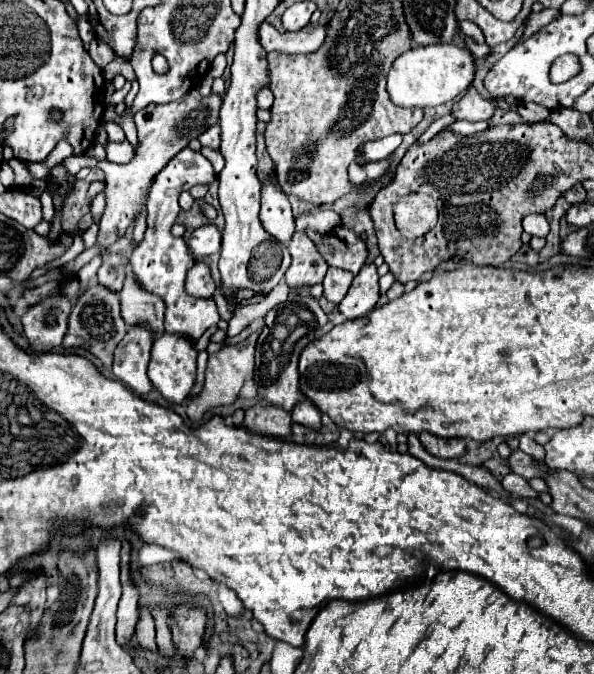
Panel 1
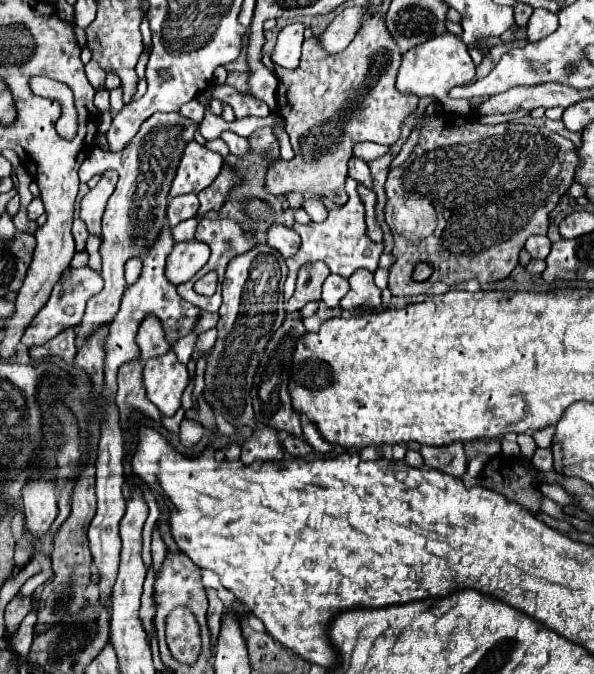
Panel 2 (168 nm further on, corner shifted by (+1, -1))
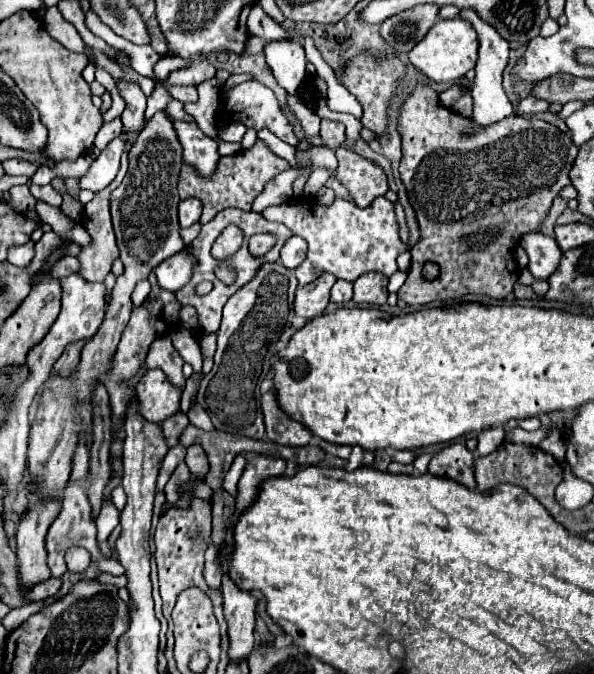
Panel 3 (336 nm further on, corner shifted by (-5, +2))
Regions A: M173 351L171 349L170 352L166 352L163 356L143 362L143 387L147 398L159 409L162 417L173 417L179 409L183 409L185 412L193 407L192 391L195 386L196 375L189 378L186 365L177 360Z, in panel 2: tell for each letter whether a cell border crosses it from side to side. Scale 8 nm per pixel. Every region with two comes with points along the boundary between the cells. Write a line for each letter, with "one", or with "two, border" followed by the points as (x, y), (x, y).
A: two, border (190, 378), (180, 395), (181, 408)

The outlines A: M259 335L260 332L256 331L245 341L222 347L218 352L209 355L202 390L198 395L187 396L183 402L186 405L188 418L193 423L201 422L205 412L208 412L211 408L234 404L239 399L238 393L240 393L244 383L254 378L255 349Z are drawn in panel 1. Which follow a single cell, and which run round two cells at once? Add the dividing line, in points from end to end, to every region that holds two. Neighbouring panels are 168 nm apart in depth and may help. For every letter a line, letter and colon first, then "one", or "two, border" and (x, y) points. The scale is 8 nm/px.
A: one

